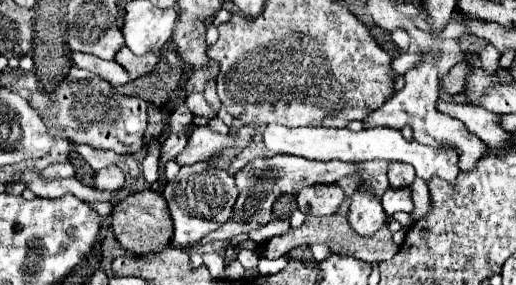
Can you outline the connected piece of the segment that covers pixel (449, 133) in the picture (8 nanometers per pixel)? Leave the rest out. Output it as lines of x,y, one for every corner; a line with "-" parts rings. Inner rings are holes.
430,52
430,54
422,54
422,62
418,68
412,68
406,72
406,86
396,92
392,98
388,98
378,110
370,112
362,124
364,128
374,128
374,126
386,126
386,128
394,128
394,130
402,130
404,126
412,128
412,136
416,142
426,142
430,146
446,146
446,148
454,148
458,154
458,166
462,172
470,172
474,170
478,158
482,160
484,156
488,156
486,144
472,132
468,132
468,128
456,120
450,118
446,114
440,114
436,110
436,100
438,100
438,68
434,66
434,60
438,52

